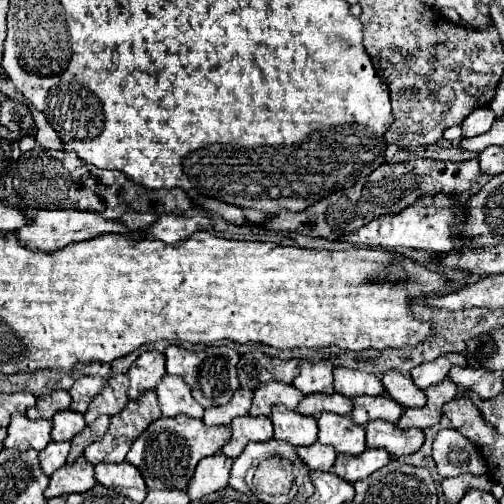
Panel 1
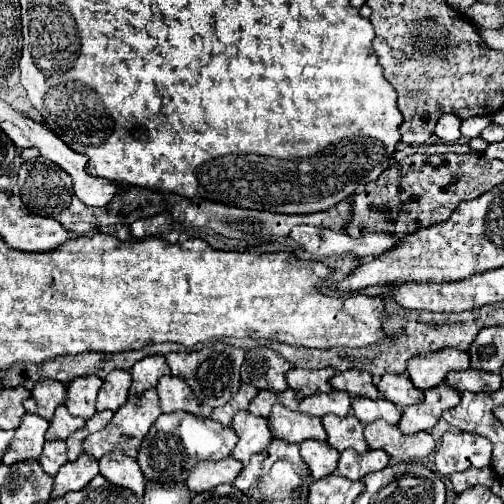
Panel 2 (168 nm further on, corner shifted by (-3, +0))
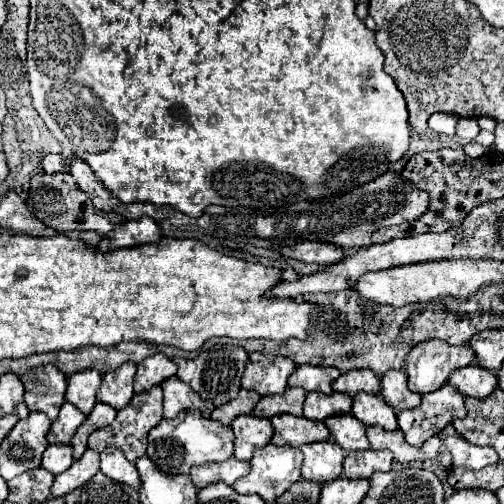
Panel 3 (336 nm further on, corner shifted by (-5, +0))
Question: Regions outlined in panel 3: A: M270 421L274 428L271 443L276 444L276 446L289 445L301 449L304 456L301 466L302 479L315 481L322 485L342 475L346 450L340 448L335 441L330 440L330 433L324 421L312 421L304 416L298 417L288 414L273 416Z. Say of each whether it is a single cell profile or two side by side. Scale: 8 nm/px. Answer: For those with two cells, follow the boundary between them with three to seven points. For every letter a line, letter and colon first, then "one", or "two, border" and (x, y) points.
A: two, border (329, 440), (313, 441), (299, 447)

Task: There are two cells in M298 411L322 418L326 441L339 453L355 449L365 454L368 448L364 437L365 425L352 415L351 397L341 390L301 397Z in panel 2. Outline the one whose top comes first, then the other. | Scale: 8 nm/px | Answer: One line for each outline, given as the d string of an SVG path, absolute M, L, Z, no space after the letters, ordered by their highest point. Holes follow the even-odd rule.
M341 390L301 397L298 411L319 418L326 414L344 417L352 413L351 397Z
M326 414L322 417L322 423L327 435L326 441L339 453L345 449L355 449L358 454L365 454L370 450L364 437L365 425L355 415L338 417Z

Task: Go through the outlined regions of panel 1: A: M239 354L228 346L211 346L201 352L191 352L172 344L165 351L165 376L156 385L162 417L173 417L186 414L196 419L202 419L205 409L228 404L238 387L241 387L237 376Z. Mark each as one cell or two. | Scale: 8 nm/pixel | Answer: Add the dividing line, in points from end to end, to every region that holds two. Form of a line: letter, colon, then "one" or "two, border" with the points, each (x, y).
A: two, border (167, 373), (180, 376), (189, 385), (191, 395), (204, 409)

